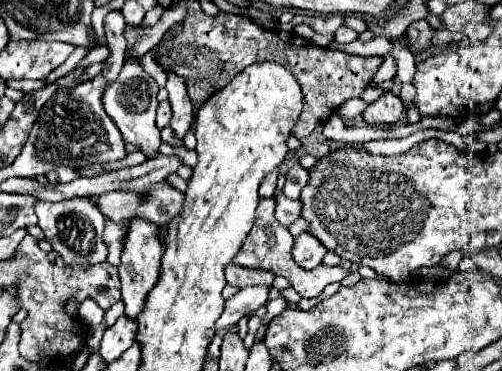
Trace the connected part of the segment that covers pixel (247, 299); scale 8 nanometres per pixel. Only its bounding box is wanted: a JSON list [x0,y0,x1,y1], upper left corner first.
[216,284,270,330]

